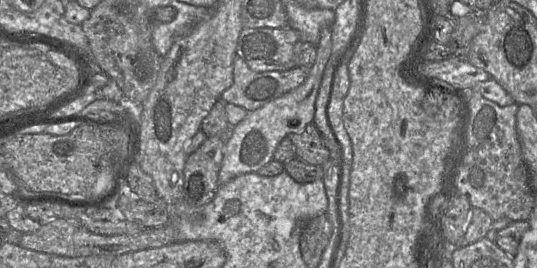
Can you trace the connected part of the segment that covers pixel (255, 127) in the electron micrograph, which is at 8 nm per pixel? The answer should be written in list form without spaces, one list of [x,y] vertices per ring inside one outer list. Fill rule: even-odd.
[[[325,27],[320,32],[320,39],[317,44],[316,59],[309,70],[306,80],[297,88],[283,94],[282,96],[268,102],[261,108],[250,111],[248,115],[235,127],[230,128],[230,137],[224,147],[223,159],[218,174],[218,187],[235,177],[246,173],[257,173],[257,171],[273,160],[273,154],[280,141],[291,133],[300,133],[304,128],[313,122],[315,113],[315,101],[322,81],[325,66],[330,58],[332,50],[332,30]],[[292,120],[297,120],[296,125],[291,125]]]

